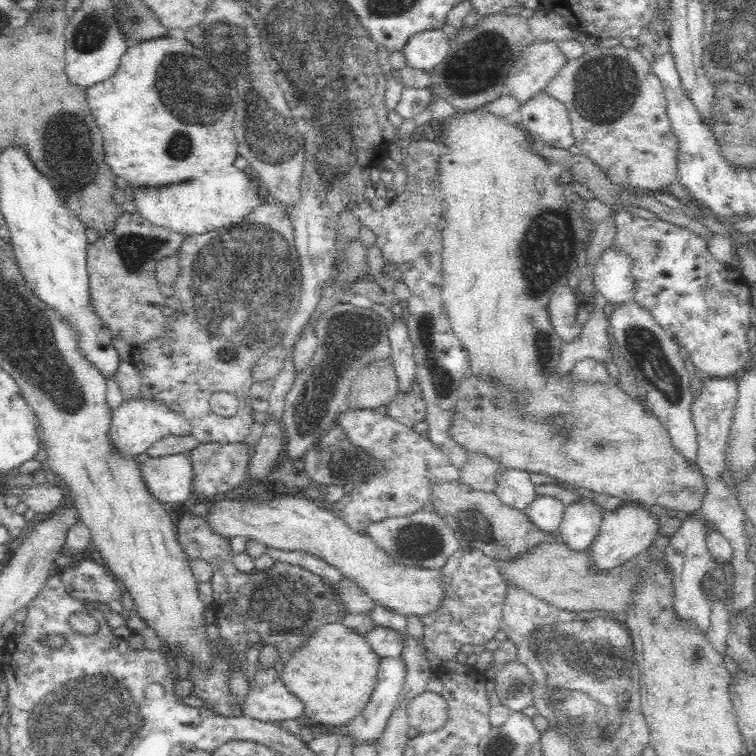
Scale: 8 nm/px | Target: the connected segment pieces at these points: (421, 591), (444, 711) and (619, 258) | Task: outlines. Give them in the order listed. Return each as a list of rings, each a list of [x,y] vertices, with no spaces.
[[[288,497],[259,504],[252,501],[237,503],[226,499],[217,502],[216,510],[212,510],[209,516],[212,529],[225,537],[250,537],[268,549],[289,554],[298,552],[326,562],[342,574],[344,580],[360,587],[371,601],[400,614],[406,620],[428,614],[440,602],[440,587],[436,583],[439,570],[397,566],[378,550],[374,542],[364,534],[352,531],[334,512],[325,510],[324,504],[318,501]]]
[[[424,689],[408,702],[409,723],[420,733],[442,728],[448,718],[449,704],[441,693]]]
[[[608,249],[598,260],[593,270],[593,283],[606,303],[615,307],[633,303],[634,281],[630,277],[628,260],[622,254]]]

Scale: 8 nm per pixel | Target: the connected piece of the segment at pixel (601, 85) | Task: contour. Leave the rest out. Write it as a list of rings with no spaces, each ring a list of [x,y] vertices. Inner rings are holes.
[[[620,45],[615,48],[591,47],[587,48],[584,54],[574,59],[568,59],[564,66],[560,66],[560,71],[555,78],[550,80],[548,87],[545,89],[545,94],[559,102],[566,107],[568,116],[573,128],[573,137],[576,141],[576,147],[582,151],[582,155],[586,156],[598,169],[600,169],[605,176],[613,183],[625,187],[628,190],[637,190],[644,193],[651,193],[655,191],[665,191],[667,185],[674,183],[676,178],[676,146],[677,143],[670,132],[670,123],[667,115],[667,98],[662,87],[660,78],[656,77],[652,65],[648,63],[638,50],[634,48],[626,48]]]

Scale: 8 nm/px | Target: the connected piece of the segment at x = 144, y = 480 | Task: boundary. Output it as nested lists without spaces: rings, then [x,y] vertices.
[[[186,454],[167,457],[149,457],[145,462],[138,463],[140,484],[161,506],[163,504],[182,504],[190,496],[190,461]]]

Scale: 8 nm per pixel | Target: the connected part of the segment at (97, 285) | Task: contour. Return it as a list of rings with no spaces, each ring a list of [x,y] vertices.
[[[124,213],[117,220],[116,228],[105,237],[89,245],[87,266],[90,279],[92,304],[110,327],[114,338],[133,346],[160,334],[166,317],[162,315],[163,297],[156,278],[156,260],[176,255],[184,236],[173,230],[154,226],[139,213]]]

